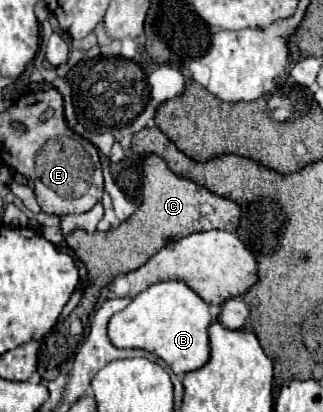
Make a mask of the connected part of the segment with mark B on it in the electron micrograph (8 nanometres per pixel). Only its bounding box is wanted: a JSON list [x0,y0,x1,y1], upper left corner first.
[107,280,213,378]

